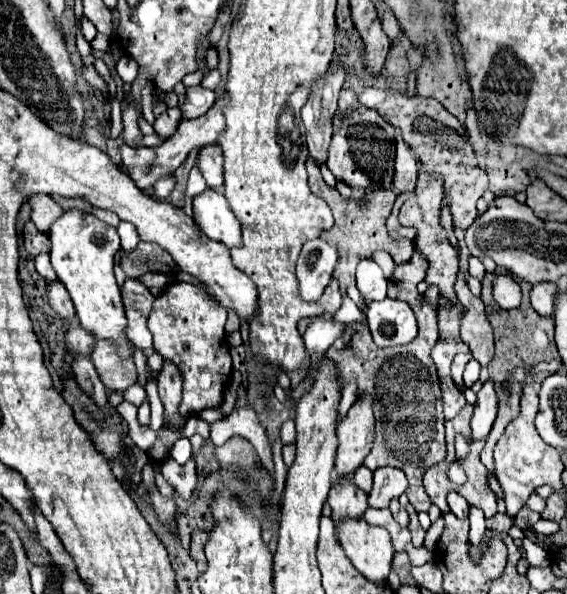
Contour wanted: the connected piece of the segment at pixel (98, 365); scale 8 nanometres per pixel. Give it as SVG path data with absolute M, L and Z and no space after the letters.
M99 340L95 344L91 350L91 360L107 392L123 392L131 386L131 380L137 378L135 362L119 360L119 356L115 356L115 348L111 348L111 344L105 340Z

